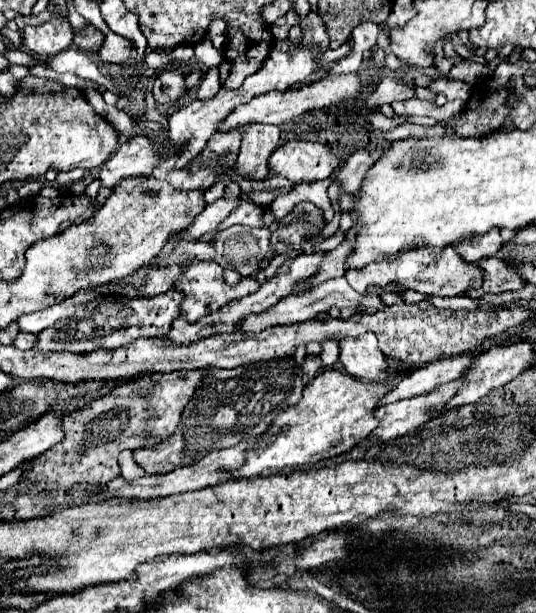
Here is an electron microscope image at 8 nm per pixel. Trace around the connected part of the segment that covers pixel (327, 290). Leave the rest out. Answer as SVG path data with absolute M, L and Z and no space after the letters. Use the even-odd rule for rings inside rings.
M334 278L334 280L328 280L328 282L318 284L316 288L312 288L310 292L304 292L300 296L286 296L278 304L274 304L272 308L268 308L266 312L246 316L242 320L242 330L244 332L260 332L260 330L270 328L270 326L306 322L306 320L314 318L320 312L328 312L332 306L338 306L338 308L344 308L344 306L354 306L354 308L356 306L366 306L366 308L370 308L370 312L374 312L374 310L382 310L386 304L382 302L382 296L380 294L358 294L356 290L352 290L352 286L348 286L346 278Z

